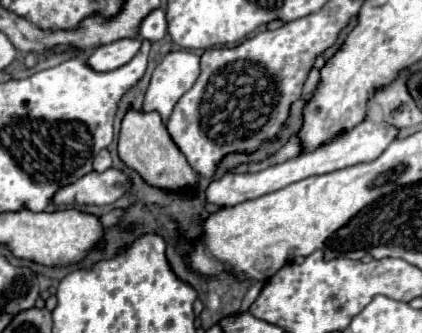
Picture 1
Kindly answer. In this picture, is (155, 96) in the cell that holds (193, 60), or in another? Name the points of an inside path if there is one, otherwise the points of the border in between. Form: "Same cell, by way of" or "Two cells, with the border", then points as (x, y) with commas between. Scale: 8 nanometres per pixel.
Same cell, by way of (172, 77)

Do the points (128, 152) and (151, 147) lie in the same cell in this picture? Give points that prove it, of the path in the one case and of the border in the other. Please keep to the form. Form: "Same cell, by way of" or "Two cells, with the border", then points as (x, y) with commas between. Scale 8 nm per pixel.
Same cell, by way of (139, 149)

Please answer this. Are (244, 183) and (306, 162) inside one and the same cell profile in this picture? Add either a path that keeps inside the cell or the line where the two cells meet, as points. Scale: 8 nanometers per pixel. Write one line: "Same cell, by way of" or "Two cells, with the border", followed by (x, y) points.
Same cell, by way of (274, 177)

